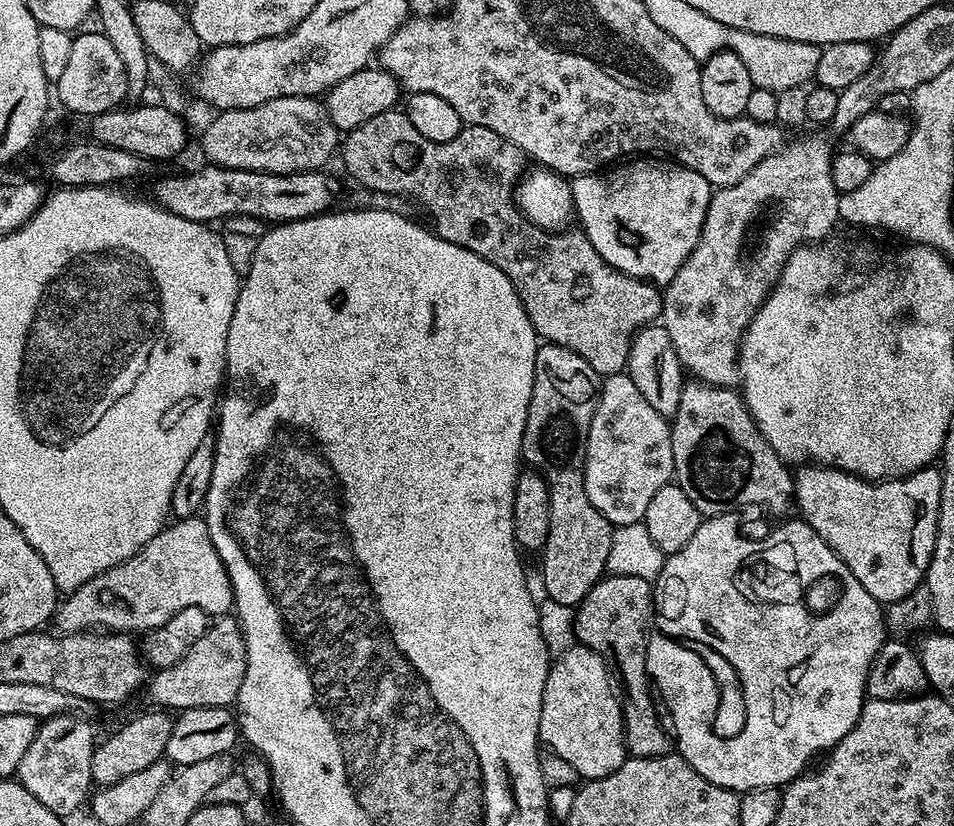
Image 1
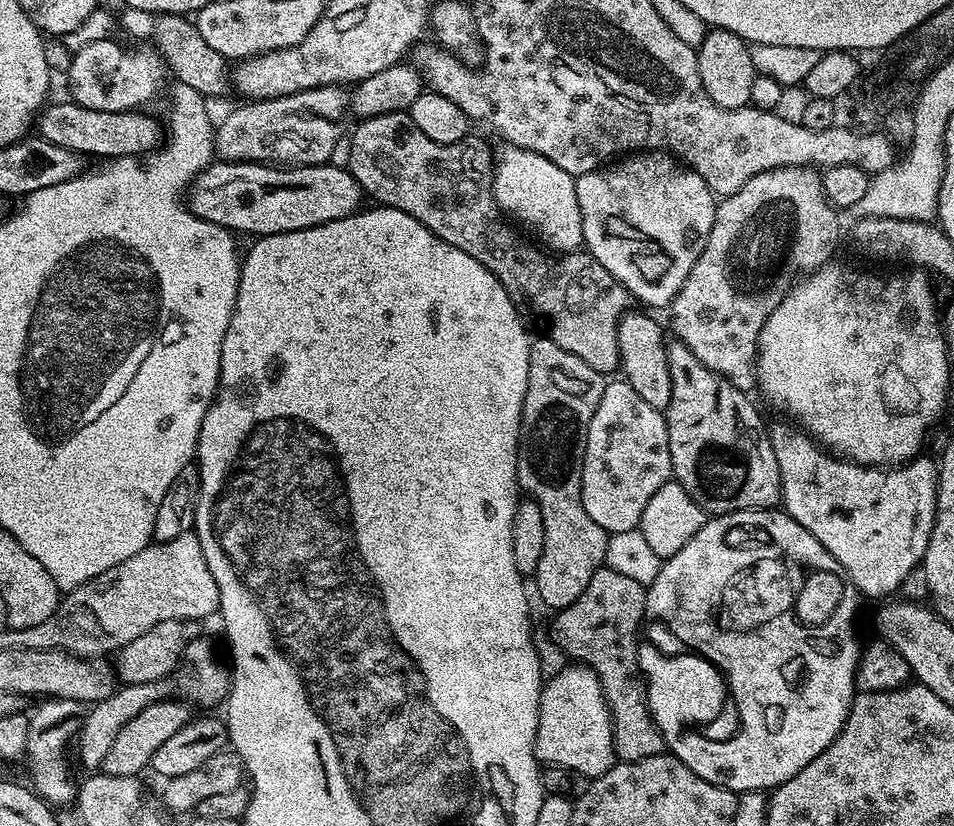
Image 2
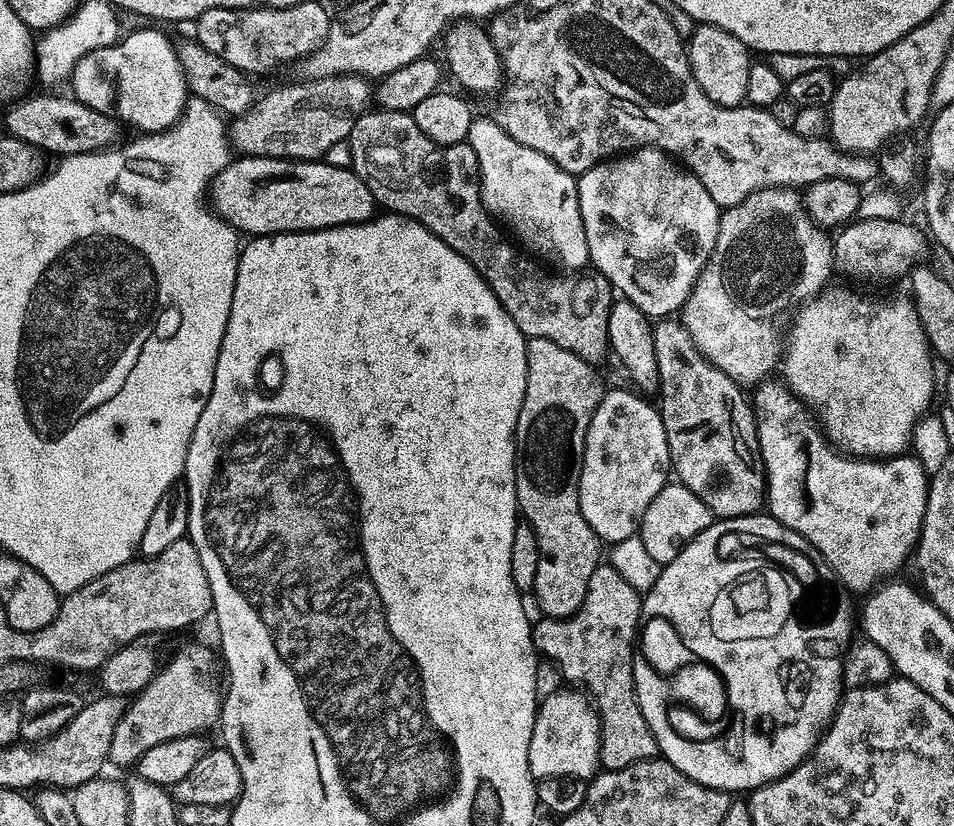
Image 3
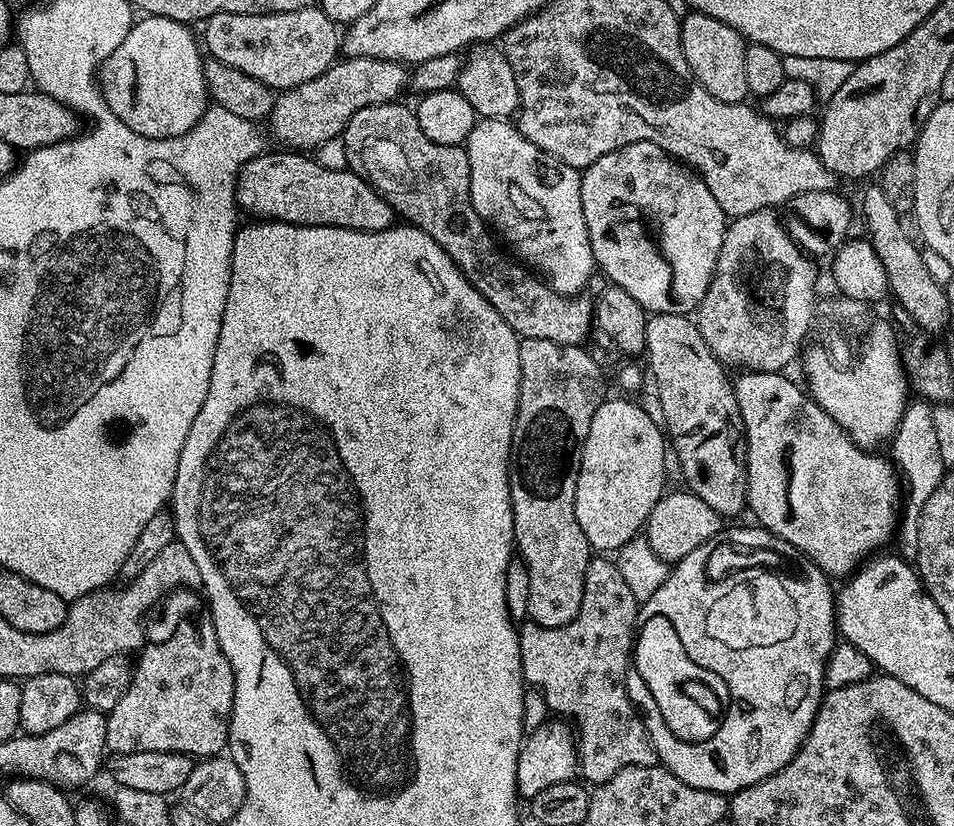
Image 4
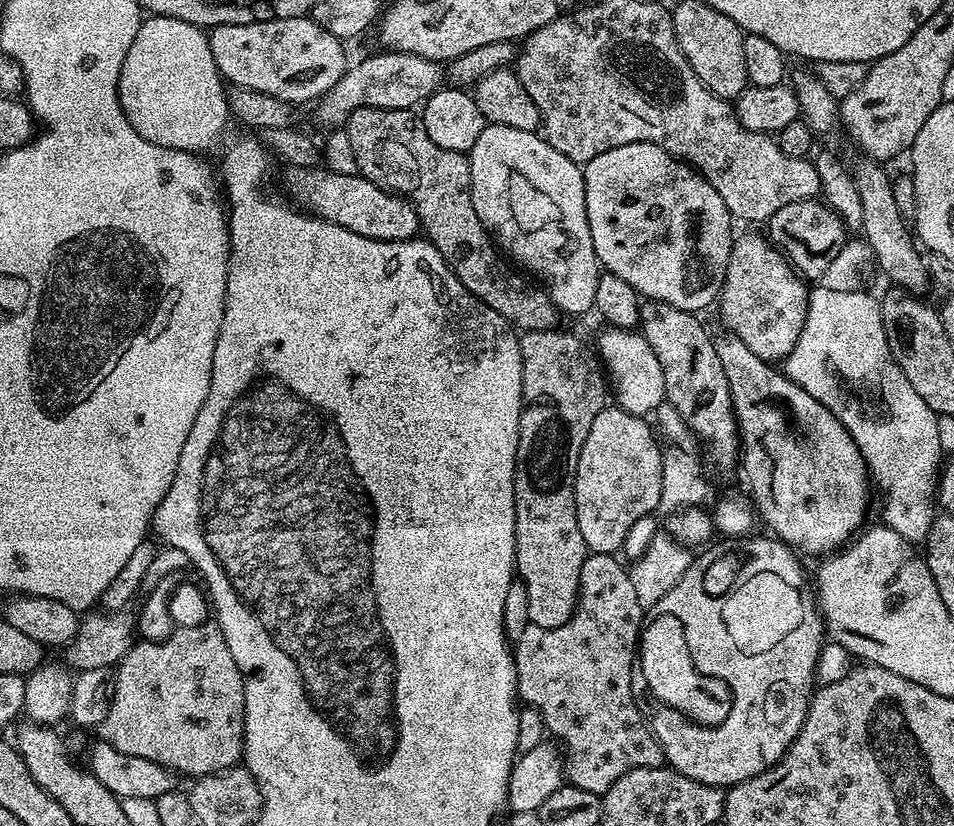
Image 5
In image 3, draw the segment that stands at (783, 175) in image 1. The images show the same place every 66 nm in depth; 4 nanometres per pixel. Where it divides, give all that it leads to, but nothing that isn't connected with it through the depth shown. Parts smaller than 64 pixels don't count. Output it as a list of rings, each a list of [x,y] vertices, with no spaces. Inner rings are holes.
[[[787,186],[782,188],[759,188],[754,194],[750,194],[738,206],[733,208],[726,208],[721,211],[720,225],[718,226],[718,238],[714,242],[714,250],[710,254],[710,258],[706,262],[706,266],[702,270],[702,274],[698,278],[698,282],[694,286],[694,290],[690,294],[690,298],[685,302],[683,308],[680,309],[679,319],[686,326],[686,330],[694,342],[698,346],[700,353],[708,359],[714,366],[718,366],[718,370],[722,370],[725,374],[736,381],[741,386],[755,386],[771,377],[772,372],[777,371],[778,365],[782,360],[782,353],[786,347],[786,320],[780,315],[783,314],[787,308],[795,309],[797,306],[809,301],[812,297],[819,295],[824,291],[828,280],[834,275],[833,265],[833,241],[830,239],[827,231],[821,230],[810,219],[805,201],[802,199],[801,193],[795,188]]]

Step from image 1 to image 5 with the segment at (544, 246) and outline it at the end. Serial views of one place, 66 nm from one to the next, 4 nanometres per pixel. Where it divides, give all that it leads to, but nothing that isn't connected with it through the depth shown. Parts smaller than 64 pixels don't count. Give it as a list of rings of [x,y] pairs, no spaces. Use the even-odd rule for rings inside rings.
[[[360,108],[348,120],[346,129],[353,147],[354,157],[357,158],[359,175],[373,180],[379,188],[386,188],[407,199],[416,212],[416,217],[420,220],[423,235],[435,244],[444,261],[448,263],[448,268],[460,279],[462,286],[466,286],[466,290],[470,290],[470,294],[474,294],[483,304],[490,306],[498,314],[502,314],[502,318],[506,318],[508,323],[517,329],[533,332],[557,327],[558,309],[552,303],[547,291],[543,287],[535,288],[534,285],[527,284],[522,277],[515,276],[500,261],[501,253],[498,251],[497,245],[482,226],[478,214],[474,214],[472,179],[470,178],[468,156],[465,153],[440,148],[438,142],[434,142],[430,138],[430,134],[426,134],[423,119],[415,111],[407,108],[398,110]]]

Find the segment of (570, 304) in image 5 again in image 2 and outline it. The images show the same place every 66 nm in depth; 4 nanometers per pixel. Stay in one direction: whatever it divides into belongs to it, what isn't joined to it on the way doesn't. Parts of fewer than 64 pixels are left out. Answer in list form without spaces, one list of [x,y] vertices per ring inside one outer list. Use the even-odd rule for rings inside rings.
[[[507,142],[499,146],[501,148],[497,147],[494,152],[492,193],[500,211],[517,225],[525,224],[545,249],[556,254],[577,251],[584,242],[584,227],[582,210],[578,206],[576,177],[566,174],[562,166],[554,166],[550,158],[542,158],[542,154],[534,154]]]

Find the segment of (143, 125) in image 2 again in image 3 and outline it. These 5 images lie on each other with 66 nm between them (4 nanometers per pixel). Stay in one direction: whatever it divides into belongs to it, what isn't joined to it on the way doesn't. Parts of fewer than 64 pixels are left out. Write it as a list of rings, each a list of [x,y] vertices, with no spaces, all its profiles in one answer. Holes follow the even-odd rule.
[[[72,94],[67,96],[28,96],[25,100],[20,100],[4,116],[3,131],[9,136],[16,136],[24,142],[32,143],[42,149],[46,154],[57,152],[57,157],[73,156],[83,152],[96,152],[100,148],[111,148],[117,143],[121,125],[115,116],[94,110],[86,106],[81,100],[76,99]]]

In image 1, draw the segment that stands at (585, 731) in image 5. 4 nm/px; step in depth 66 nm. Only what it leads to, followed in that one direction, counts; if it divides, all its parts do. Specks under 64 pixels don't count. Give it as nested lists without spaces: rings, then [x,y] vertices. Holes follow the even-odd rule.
[[[605,575],[588,591],[586,598],[575,605],[572,630],[575,639],[581,645],[594,650],[604,660],[609,673],[618,681],[619,691],[622,693],[622,707],[624,709],[624,747],[632,756],[638,758],[658,758],[667,756],[673,751],[674,740],[668,737],[666,729],[660,725],[658,709],[654,699],[654,692],[648,689],[648,676],[644,667],[650,664],[650,634],[648,628],[654,624],[654,584],[653,581],[634,578],[633,576]]]

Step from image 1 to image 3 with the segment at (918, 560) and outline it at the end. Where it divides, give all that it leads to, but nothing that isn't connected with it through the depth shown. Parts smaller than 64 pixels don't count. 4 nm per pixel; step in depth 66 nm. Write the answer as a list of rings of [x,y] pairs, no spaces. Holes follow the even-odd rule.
[[[769,378],[755,385],[753,392],[756,393],[751,393],[750,403],[756,413],[758,456],[759,459],[760,456],[764,459],[762,461],[762,467],[766,473],[766,508],[771,517],[776,519],[778,523],[783,524],[785,528],[796,532],[805,541],[809,540],[807,543],[820,552],[820,555],[830,565],[832,572],[841,581],[844,579],[852,588],[864,588],[863,590],[868,590],[877,582],[884,582],[889,578],[895,577],[899,573],[896,571],[907,562],[908,555],[912,551],[914,553],[917,551],[920,542],[920,531],[924,525],[924,515],[926,514],[926,506],[928,505],[928,490],[930,487],[930,474],[926,471],[924,465],[912,454],[901,454],[887,458],[857,458],[851,454],[845,454],[843,451],[837,450],[834,447],[833,441],[826,435],[825,429],[822,427],[819,419],[813,415],[808,405],[787,384],[781,382],[779,379]]]

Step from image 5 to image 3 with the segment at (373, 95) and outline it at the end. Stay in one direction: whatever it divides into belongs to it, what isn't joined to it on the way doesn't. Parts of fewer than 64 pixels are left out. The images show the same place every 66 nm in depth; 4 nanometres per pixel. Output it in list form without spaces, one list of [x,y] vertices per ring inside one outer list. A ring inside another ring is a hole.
[[[363,76],[301,79],[299,83],[263,93],[249,112],[231,121],[230,143],[237,153],[283,160],[324,158],[330,146],[347,140],[354,122],[369,107],[370,86],[368,90],[369,81]]]

